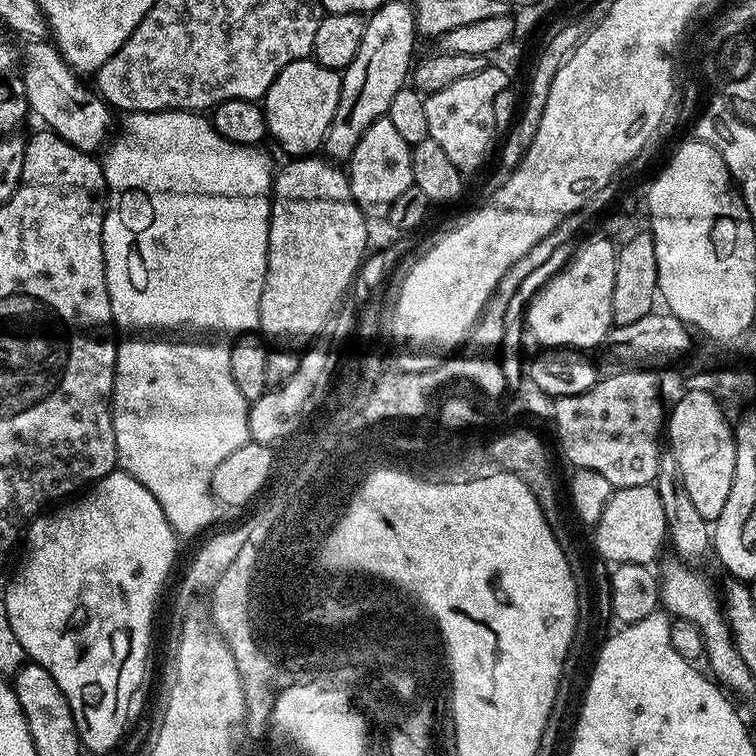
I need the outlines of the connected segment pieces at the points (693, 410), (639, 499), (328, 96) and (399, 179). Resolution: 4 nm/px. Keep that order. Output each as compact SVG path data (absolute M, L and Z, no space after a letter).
M702 390L685 391L684 397L677 402L676 405L671 405L670 411L666 416L666 440L672 443L670 448L670 454L678 462L678 470L682 474L682 482L686 482L686 490L690 493L690 498L694 502L694 507L698 510L698 514L702 514L702 518L709 522L714 522L722 514L723 508L726 507L726 498L730 498L730 486L734 482L734 466L736 465L736 437L734 435L733 425L728 425L728 420L724 417L724 412L720 409L721 401L716 396L709 392L703 392Z
M652 484L615 489L594 532L596 552L602 559L609 560L609 565L651 565L652 560L659 558L668 540L668 523L662 510L662 498L658 498L658 490Z
M314 58L307 60L295 60L286 66L270 82L270 90L266 90L262 101L268 136L276 139L276 144L285 152L285 157L299 158L319 153L324 147L324 139L330 130L330 122L334 118L334 110L338 110L338 98L340 97L340 78L341 73L335 68L322 66Z
M386 118L375 120L362 134L362 142L354 146L352 159L347 161L346 171L350 182L350 194L354 194L354 202L364 211L369 218L387 217L390 206L405 190L410 190L414 185L414 170L412 169L412 150L402 137L394 131L394 125Z

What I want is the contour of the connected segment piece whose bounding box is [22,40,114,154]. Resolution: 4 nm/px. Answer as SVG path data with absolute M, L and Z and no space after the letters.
M33 40L23 46L25 48L22 48L22 79L26 86L26 102L31 115L37 116L47 131L70 142L70 146L89 154L99 153L109 143L110 133L114 128L113 109L109 108L99 92L89 85L88 89L80 81L83 79L64 60L55 43Z

